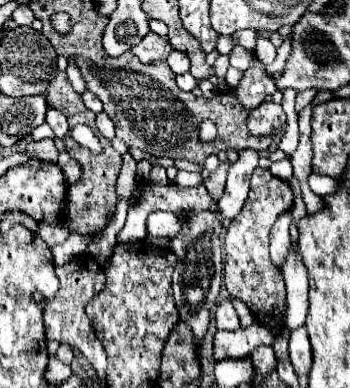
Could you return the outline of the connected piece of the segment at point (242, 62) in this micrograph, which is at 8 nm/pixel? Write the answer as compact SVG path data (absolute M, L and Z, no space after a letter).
M234 45L234 49L230 51L230 65L240 71L246 71L252 65L252 59L254 59L254 53L240 45Z

